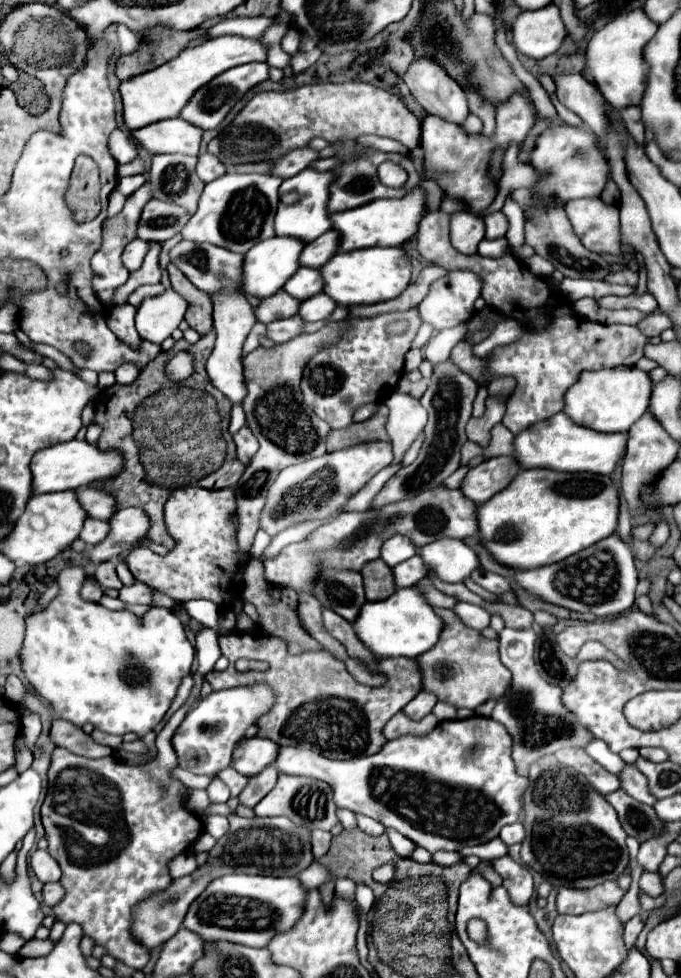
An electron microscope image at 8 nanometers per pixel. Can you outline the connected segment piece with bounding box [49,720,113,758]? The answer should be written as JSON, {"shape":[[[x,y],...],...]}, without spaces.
{"shape":[[[53,720],[51,730],[49,730],[49,738],[55,746],[67,748],[69,752],[77,754],[77,756],[87,756],[87,758],[103,758],[103,756],[111,756],[113,750],[109,746],[101,746],[97,742],[93,742],[93,738],[89,734],[85,734],[81,728],[73,726],[71,722],[63,722],[63,720]]]}

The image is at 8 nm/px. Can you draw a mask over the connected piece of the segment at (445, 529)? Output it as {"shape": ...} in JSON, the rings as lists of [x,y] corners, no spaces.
{"shape":[[[437,486],[435,490],[425,490],[411,500],[387,504],[381,510],[365,510],[365,512],[347,512],[337,516],[333,522],[315,530],[307,540],[299,544],[285,546],[275,558],[259,558],[265,566],[265,576],[271,584],[291,586],[293,590],[309,592],[311,580],[321,574],[325,568],[349,568],[361,570],[361,566],[369,560],[379,558],[379,548],[393,534],[401,534],[413,540],[415,546],[425,546],[439,538],[467,538],[477,536],[477,506],[463,498],[459,490],[449,490],[445,486]]]}

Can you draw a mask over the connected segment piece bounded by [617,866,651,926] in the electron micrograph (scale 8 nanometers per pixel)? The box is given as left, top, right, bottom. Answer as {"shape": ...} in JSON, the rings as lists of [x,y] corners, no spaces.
{"shape":[[[633,866],[633,882],[631,882],[631,888],[629,888],[629,892],[623,896],[623,900],[617,904],[617,918],[621,920],[621,924],[625,926],[633,916],[637,914],[641,914],[643,916],[643,920],[646,923],[651,912],[641,912],[639,898],[637,898],[637,894],[639,894],[639,886],[637,886],[637,882],[639,882],[639,868],[637,866]]]}

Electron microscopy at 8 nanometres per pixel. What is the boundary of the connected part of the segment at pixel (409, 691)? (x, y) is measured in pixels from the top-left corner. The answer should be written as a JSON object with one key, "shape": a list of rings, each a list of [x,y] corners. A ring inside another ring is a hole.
{"shape":[[[231,632],[219,636],[219,646],[223,656],[229,660],[229,668],[223,672],[205,674],[205,680],[213,690],[267,684],[277,698],[293,698],[277,700],[275,706],[255,722],[259,728],[257,734],[261,738],[269,738],[279,746],[309,748],[335,760],[349,760],[379,752],[387,742],[381,734],[385,722],[401,712],[401,708],[421,690],[421,672],[413,658],[383,660],[375,668],[383,672],[387,682],[383,686],[363,686],[329,650],[313,650],[301,652],[297,656],[287,656],[287,642],[283,642],[283,638],[249,632]],[[239,658],[263,660],[269,664],[269,668],[265,672],[239,674],[233,668],[235,660]]]}

